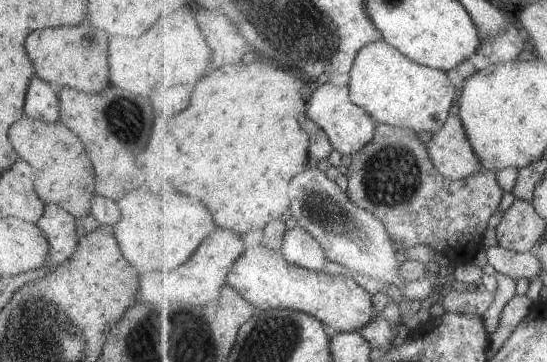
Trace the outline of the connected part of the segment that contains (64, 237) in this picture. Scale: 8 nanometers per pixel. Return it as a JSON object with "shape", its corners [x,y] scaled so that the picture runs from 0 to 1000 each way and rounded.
{"shape":[[[101,561],[80,566],[75,597],[64,616],[79,655],[86,660],[86,713],[79,738],[90,749],[93,738],[119,724],[143,677],[139,605]]]}

